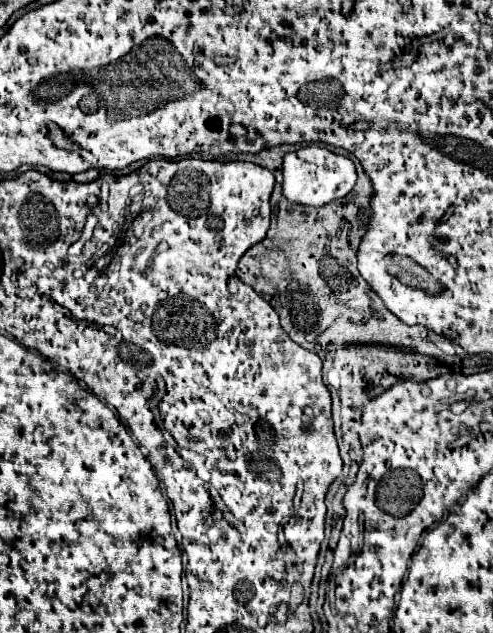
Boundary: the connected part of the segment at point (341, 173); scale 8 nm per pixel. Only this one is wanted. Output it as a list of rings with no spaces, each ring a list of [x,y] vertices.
[[[303,147],[295,153],[287,153],[283,159],[283,195],[301,205],[325,205],[329,201],[335,201],[339,197],[345,197],[357,181],[357,169],[355,163],[347,157],[341,157],[325,147]]]

